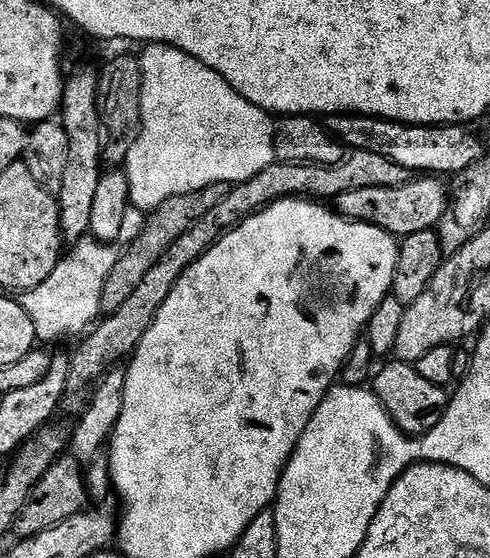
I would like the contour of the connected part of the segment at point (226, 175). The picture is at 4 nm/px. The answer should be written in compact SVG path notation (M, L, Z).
M148 43L138 60L142 67L142 115L138 139L128 146L128 157L122 163L122 172L128 177L129 199L133 206L151 211L162 207L166 199L174 195L186 195L190 191L202 191L211 185L239 185L246 179L254 179L258 171L277 162L274 151L276 121L273 114L254 107L250 99L242 99L218 71L206 67L194 55L175 49L173 45Z

